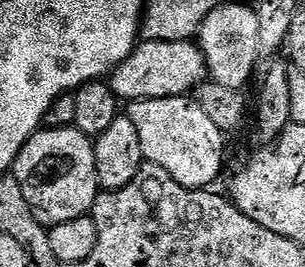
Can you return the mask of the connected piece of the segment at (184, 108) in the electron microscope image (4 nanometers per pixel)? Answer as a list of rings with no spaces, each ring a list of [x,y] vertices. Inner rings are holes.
[[[180,95],[179,97],[167,97],[166,99],[140,99],[138,103],[129,103],[127,117],[139,129],[139,143],[143,145],[145,163],[159,165],[159,169],[167,169],[179,185],[187,189],[209,189],[214,186],[213,182],[221,175],[221,166],[225,163],[225,139],[226,132],[219,129],[203,113],[203,109],[193,97]]]

